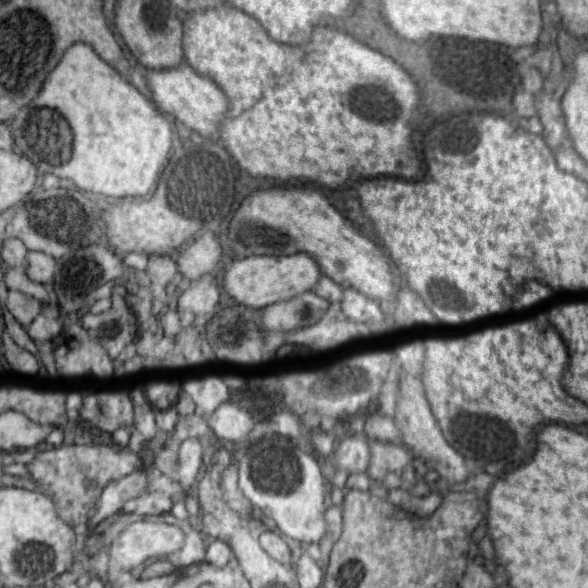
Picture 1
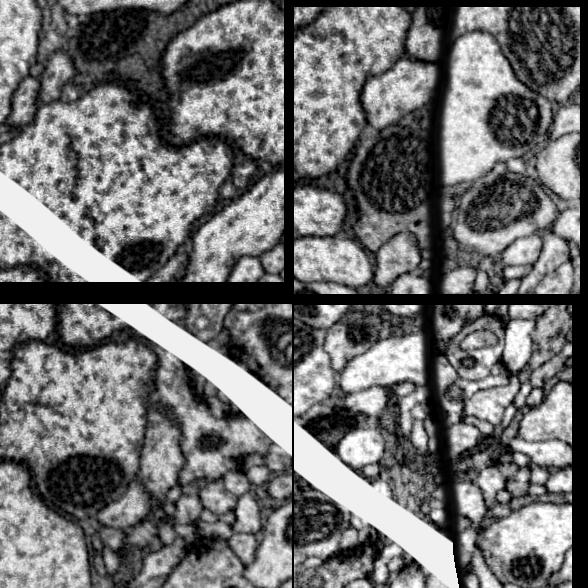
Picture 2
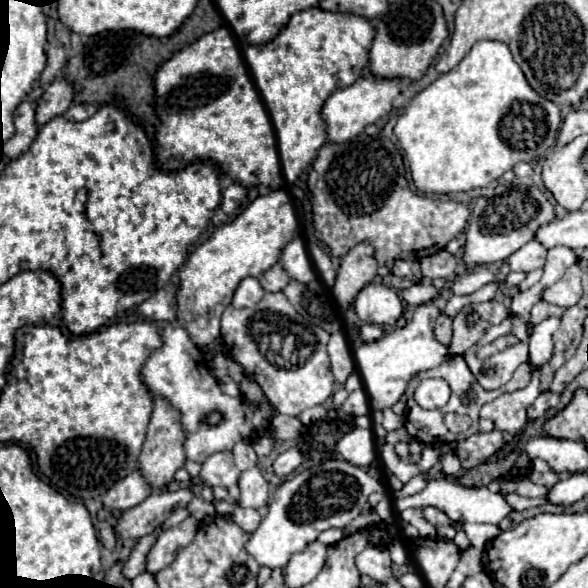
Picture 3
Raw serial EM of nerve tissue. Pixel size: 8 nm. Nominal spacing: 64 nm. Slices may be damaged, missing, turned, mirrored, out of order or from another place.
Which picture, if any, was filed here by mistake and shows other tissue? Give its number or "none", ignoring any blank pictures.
none

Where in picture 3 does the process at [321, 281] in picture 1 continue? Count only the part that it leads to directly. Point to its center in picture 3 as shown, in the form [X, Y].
[276, 281]

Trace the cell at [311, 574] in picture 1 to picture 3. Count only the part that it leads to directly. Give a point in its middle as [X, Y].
[304, 567]

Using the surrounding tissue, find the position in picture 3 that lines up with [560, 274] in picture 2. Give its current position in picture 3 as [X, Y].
[570, 278]

